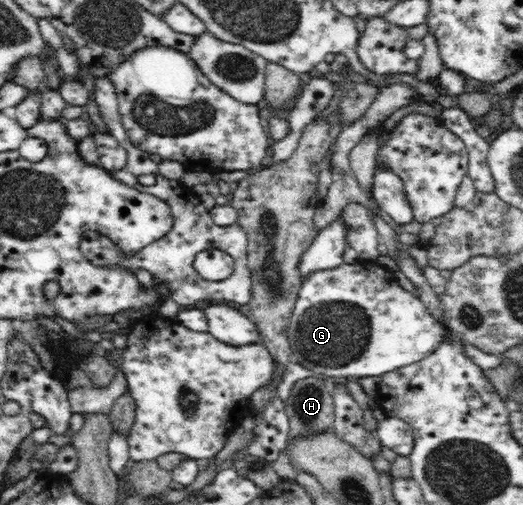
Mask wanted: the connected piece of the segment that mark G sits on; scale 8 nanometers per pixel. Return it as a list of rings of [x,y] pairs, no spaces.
[[[377,260],[344,262],[341,266],[317,271],[302,279],[288,326],[292,353],[297,356],[299,365],[314,372],[315,376],[353,376],[358,379],[382,376],[424,360],[437,350],[445,334],[445,327],[429,314],[425,303],[401,287],[394,272]]]

